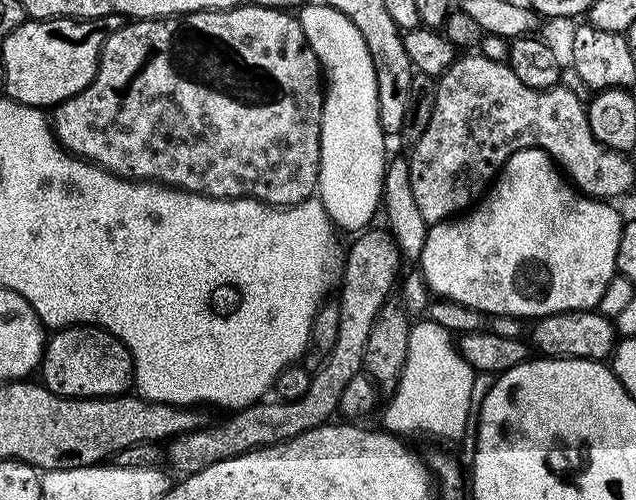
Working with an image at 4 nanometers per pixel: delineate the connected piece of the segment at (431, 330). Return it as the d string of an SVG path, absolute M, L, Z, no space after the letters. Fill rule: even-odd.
M429 317L418 322L410 328L408 357L400 384L402 403L394 407L393 430L402 437L411 437L419 431L434 439L458 441L467 424L468 405L471 403L472 383L476 373L458 352L455 336L451 332L436 325Z

